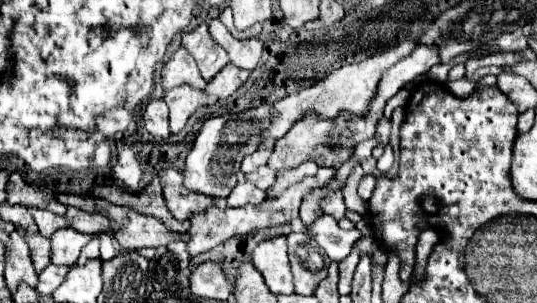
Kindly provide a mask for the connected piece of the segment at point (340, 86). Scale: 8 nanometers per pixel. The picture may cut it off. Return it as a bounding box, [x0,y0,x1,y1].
[260,39,416,141]

